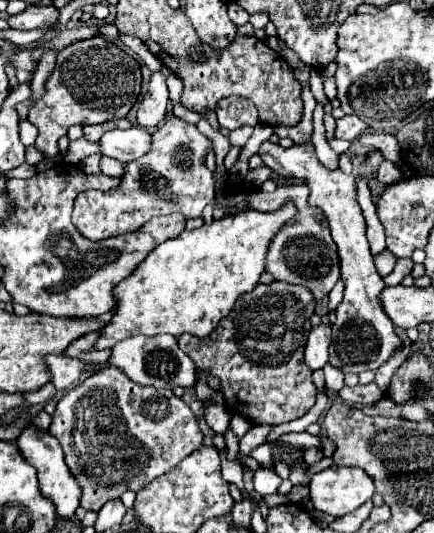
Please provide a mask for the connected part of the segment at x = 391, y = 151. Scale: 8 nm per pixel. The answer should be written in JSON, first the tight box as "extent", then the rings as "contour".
{"extent":[360,133,402,163],"contour":[[[372,133],[372,135],[362,135],[360,137],[360,143],[364,143],[366,147],[372,147],[372,149],[380,149],[384,153],[384,157],[392,163],[400,163],[402,157],[400,157],[400,145],[398,145],[398,139],[394,133]]]}

